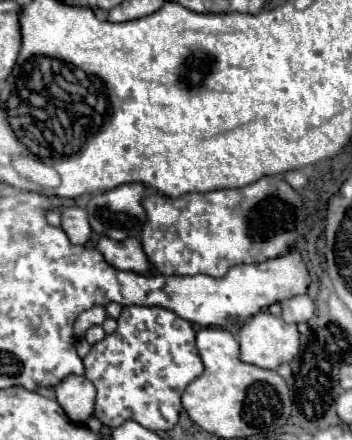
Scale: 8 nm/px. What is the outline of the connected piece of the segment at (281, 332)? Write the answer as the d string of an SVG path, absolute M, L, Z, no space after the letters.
M261 311L241 327L239 345L241 345L241 361L263 369L277 369L279 365L289 363L299 353L299 331L297 325L285 323L281 317L275 317L269 311Z

